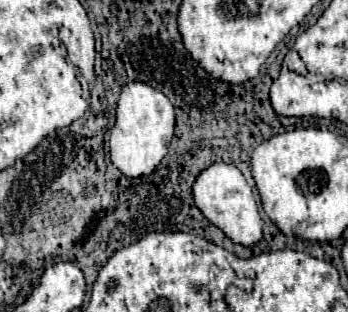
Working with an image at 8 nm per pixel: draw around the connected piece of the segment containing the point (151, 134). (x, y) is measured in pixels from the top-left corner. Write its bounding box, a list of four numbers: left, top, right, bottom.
[109,81,175,177]

